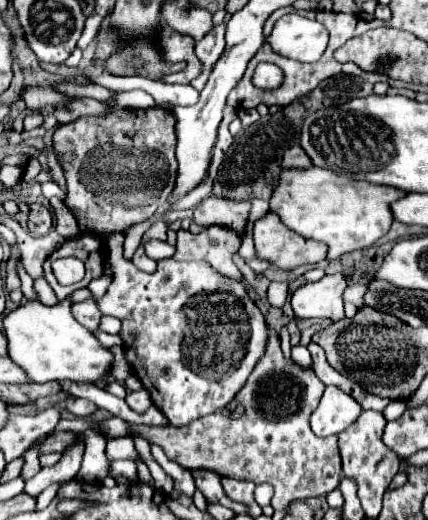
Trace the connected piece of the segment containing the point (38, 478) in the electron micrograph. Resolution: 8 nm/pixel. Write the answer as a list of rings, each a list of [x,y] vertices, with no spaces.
[[[84,442],[72,444],[54,466],[41,468],[33,478],[25,481],[24,491],[36,497],[42,490],[53,483],[64,484],[74,480],[78,470],[80,470],[82,454],[84,454]]]

